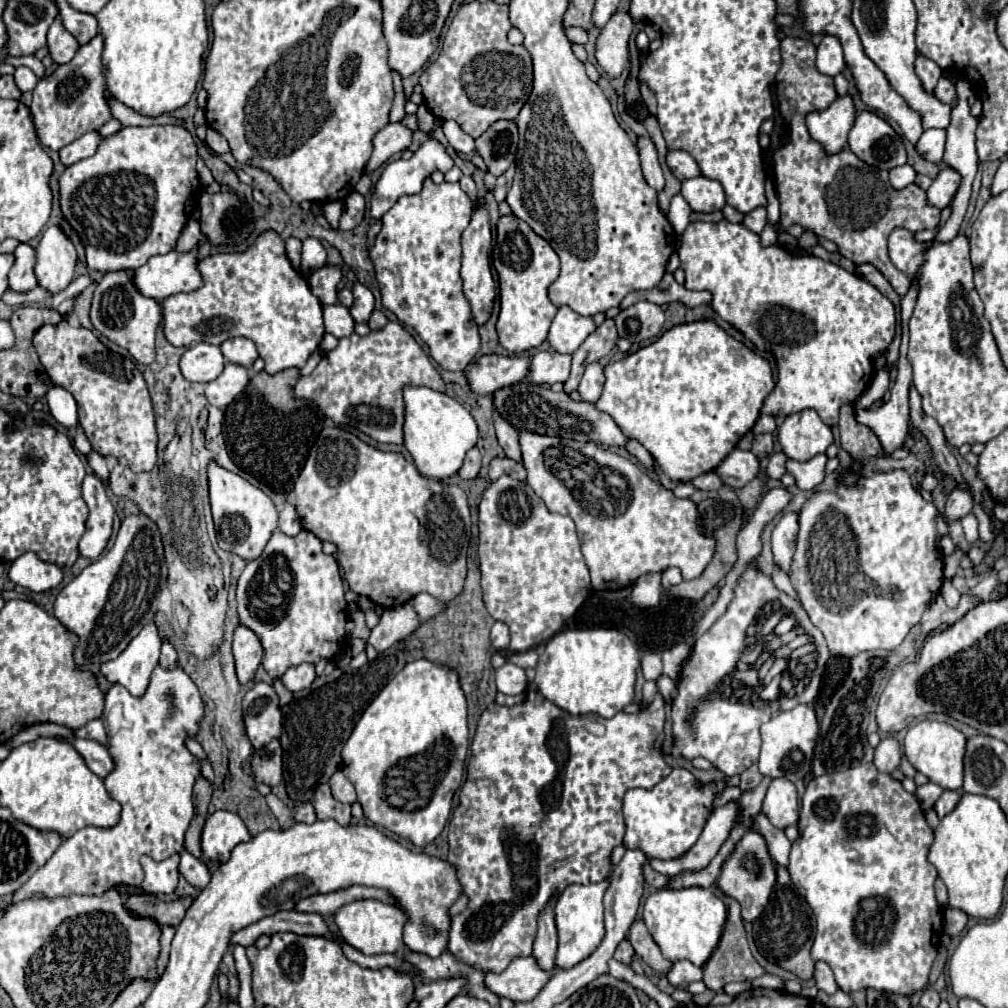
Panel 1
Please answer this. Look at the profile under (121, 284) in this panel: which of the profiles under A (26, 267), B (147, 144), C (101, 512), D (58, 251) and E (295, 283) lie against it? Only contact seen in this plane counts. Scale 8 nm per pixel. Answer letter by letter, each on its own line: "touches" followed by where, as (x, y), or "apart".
A: apart
B: touches (119, 269)
C: apart
D: apart
E: touches (162, 313)

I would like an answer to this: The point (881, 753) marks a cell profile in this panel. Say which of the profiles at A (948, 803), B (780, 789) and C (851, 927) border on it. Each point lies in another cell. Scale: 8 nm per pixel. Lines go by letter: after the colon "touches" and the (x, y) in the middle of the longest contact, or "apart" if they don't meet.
A: apart
B: apart
C: touches (879, 769)

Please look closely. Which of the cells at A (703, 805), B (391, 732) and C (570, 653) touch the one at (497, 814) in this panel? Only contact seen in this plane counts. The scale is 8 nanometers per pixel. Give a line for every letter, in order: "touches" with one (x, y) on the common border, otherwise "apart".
A: touches (631, 789)
B: touches (468, 752)
C: touches (551, 701)

